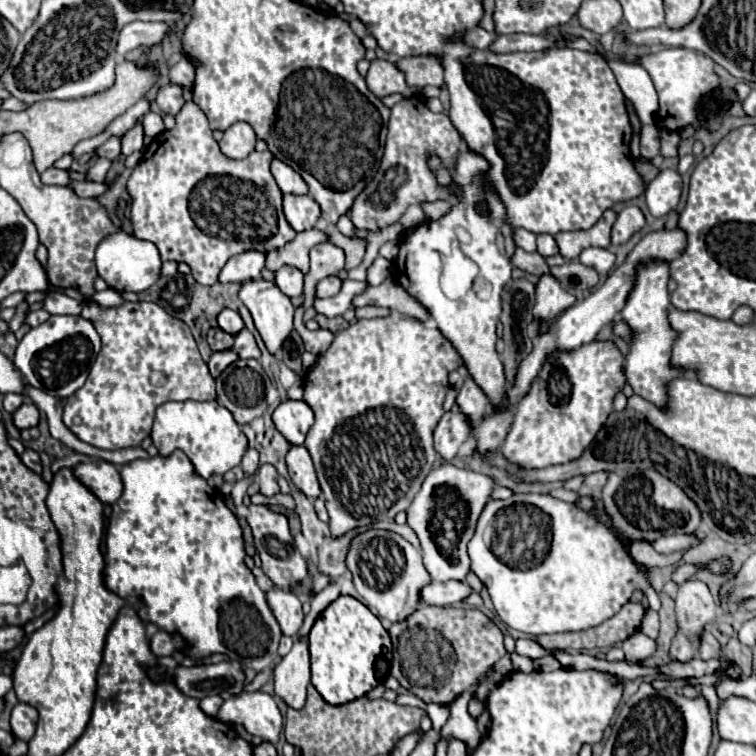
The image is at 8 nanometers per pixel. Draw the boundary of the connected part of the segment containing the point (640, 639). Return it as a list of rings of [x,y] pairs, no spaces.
[[[638,631],[632,635],[632,639],[626,639],[623,642],[623,649],[626,650],[626,653],[632,653],[634,663],[642,663],[644,659],[648,659],[654,653],[656,643],[650,637],[646,637],[642,631]]]

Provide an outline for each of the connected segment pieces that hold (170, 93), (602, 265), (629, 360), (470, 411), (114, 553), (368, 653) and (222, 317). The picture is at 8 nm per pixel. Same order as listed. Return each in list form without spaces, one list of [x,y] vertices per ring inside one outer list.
[[[166,83],[156,97],[156,103],[160,105],[160,109],[172,117],[176,117],[184,105],[184,97],[182,97],[182,87],[178,85],[170,85]]]
[[[588,247],[586,251],[580,253],[578,259],[584,265],[596,269],[598,275],[608,275],[614,267],[614,255],[608,249],[600,249],[600,247]]]
[[[646,261],[636,267],[636,279],[634,287],[628,293],[626,305],[620,311],[620,317],[638,331],[638,339],[634,339],[634,347],[630,347],[626,357],[626,379],[632,385],[634,393],[642,395],[644,399],[650,399],[652,403],[658,403],[658,407],[664,407],[666,403],[666,383],[682,371],[670,371],[670,343],[674,343],[674,331],[666,327],[666,307],[670,307],[668,289],[666,283],[670,279],[670,267],[666,261]]]
[[[466,375],[466,379],[464,379],[464,385],[458,393],[456,403],[460,405],[464,415],[470,415],[472,425],[478,423],[478,419],[482,419],[482,415],[486,415],[486,411],[490,411],[490,407],[492,407],[486,393],[476,385],[476,381],[470,375]]]
[[[180,449],[168,457],[156,455],[130,461],[122,465],[120,475],[124,493],[112,505],[106,529],[106,587],[120,597],[138,597],[138,613],[144,621],[190,639],[190,651],[186,651],[190,657],[226,653],[232,661],[238,661],[238,655],[262,655],[272,639],[280,637],[280,627],[266,603],[264,591],[244,565],[246,551],[242,529],[226,507],[220,491],[210,487],[206,479],[196,473],[194,465]]]
[[[338,597],[316,619],[310,631],[310,659],[312,659],[312,685],[330,705],[344,705],[380,685],[376,677],[376,659],[382,649],[390,649],[388,631],[380,619],[358,599]]]
[[[224,309],[218,315],[218,325],[220,325],[220,329],[224,329],[230,335],[236,335],[236,333],[240,333],[244,329],[244,321],[242,321],[240,313],[232,311],[232,309]]]

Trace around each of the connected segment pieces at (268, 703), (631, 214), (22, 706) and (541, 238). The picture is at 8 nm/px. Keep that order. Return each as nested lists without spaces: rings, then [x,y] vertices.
[[[262,691],[242,693],[240,697],[224,701],[218,711],[218,719],[226,723],[244,725],[248,733],[258,735],[272,745],[278,743],[278,737],[284,727],[282,713],[274,697]]]
[[[626,205],[620,213],[618,213],[618,219],[614,223],[614,237],[612,237],[612,243],[614,245],[622,245],[626,243],[632,233],[636,233],[638,229],[642,229],[646,225],[644,221],[644,215],[640,211],[640,207],[636,205]]]
[[[18,703],[14,709],[12,709],[12,719],[10,719],[10,725],[12,725],[12,733],[22,739],[22,741],[30,741],[34,731],[36,731],[36,723],[38,723],[38,711],[28,705],[28,703]]]
[[[546,233],[538,235],[538,253],[540,253],[542,257],[558,255],[558,245],[556,245],[556,241],[554,241],[552,235],[546,235]]]

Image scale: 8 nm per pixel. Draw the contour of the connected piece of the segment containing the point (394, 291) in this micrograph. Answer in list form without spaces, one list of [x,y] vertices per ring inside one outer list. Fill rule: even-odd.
[[[388,277],[378,287],[368,285],[364,289],[364,293],[360,293],[352,299],[352,307],[364,307],[364,305],[388,307],[392,311],[398,311],[398,313],[418,319],[418,321],[428,319],[426,309],[418,307],[418,303],[414,303],[414,299],[410,299],[410,295],[406,295],[406,291],[402,291],[402,287],[398,287],[398,283],[394,283],[392,277]]]

